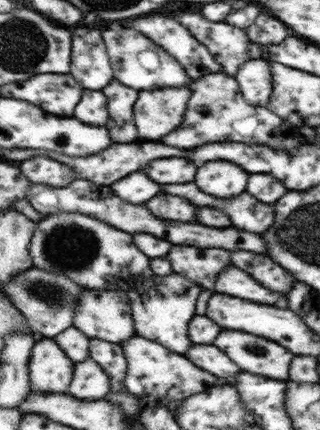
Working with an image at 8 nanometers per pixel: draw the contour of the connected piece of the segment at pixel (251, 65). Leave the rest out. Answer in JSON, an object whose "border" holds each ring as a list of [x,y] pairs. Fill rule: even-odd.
{"border":[[[263,58],[251,59],[241,66],[235,77],[240,83],[245,100],[253,105],[266,106],[273,92],[273,75],[269,61]]]}

